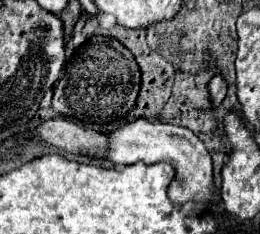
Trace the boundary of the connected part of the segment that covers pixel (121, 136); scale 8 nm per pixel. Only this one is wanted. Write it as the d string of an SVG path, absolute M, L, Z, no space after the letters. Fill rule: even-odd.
M136 119L128 125L122 125L108 135L108 151L102 159L108 159L116 165L134 165L142 161L147 165L157 163L157 161L168 161L176 167L176 181L170 187L170 199L176 203L184 201L206 201L214 203L214 183L212 183L212 159L206 147L190 129L180 129L176 125L160 123L160 121L146 121L146 119Z

